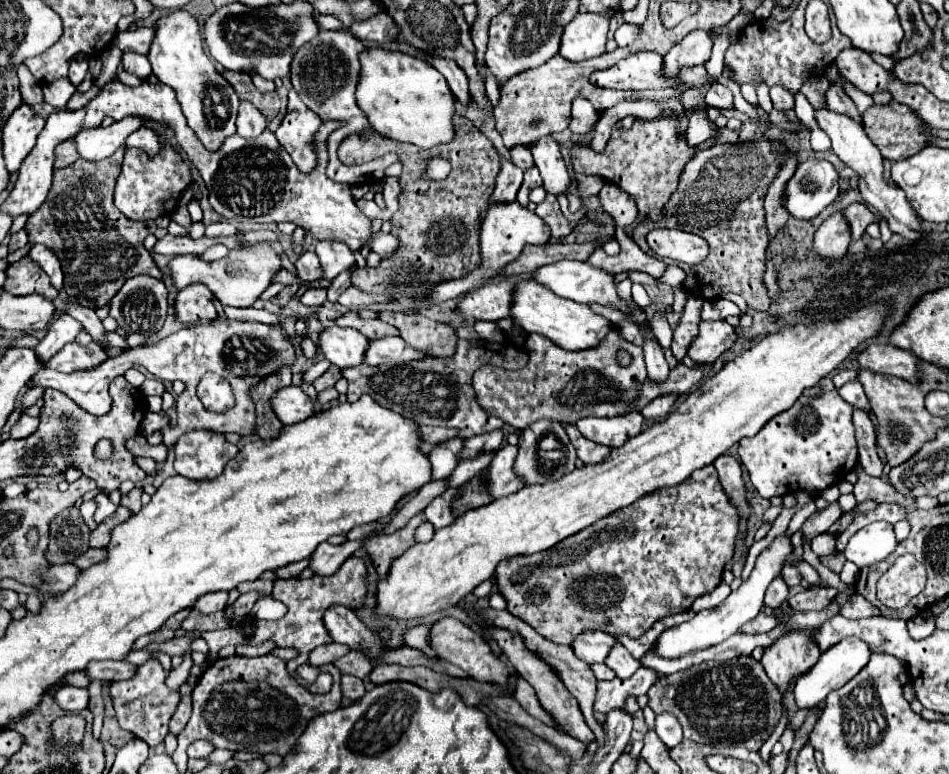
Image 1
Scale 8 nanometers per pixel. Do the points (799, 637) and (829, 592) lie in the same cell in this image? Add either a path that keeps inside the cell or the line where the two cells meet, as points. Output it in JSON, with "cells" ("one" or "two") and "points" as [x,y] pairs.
{"cells":"two","points":[[791,608],[799,610],[800,612],[819,612],[825,609],[825,607],[827,607],[827,605],[829,605],[829,603],[835,598]]}

